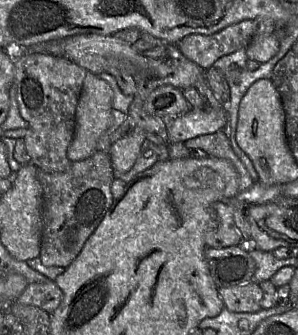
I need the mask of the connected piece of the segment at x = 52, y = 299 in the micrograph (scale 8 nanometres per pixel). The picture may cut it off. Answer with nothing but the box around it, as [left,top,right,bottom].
[16,279,63,314]

